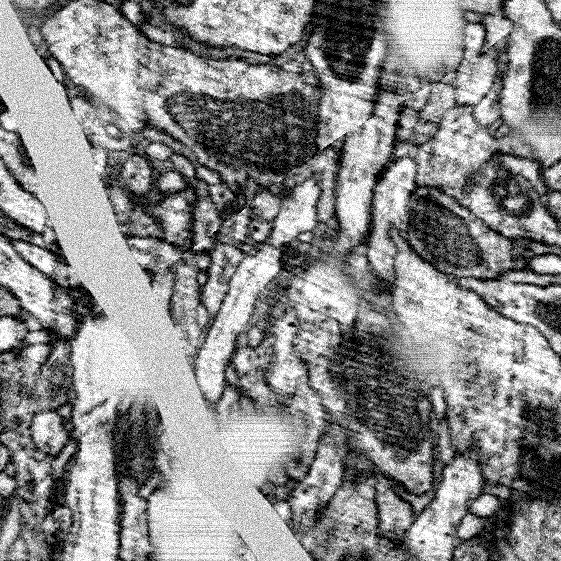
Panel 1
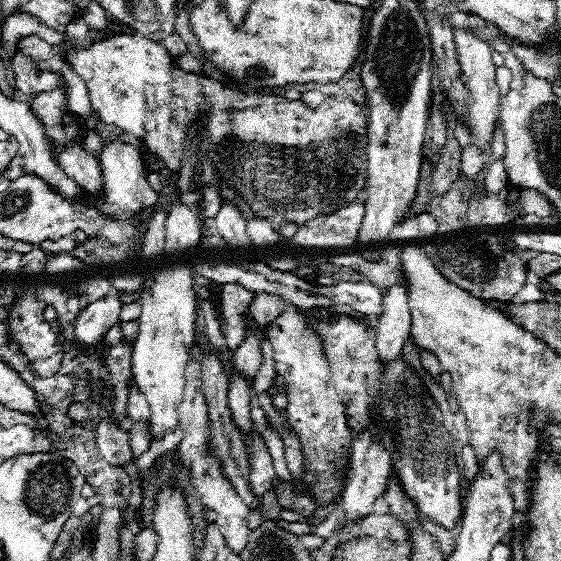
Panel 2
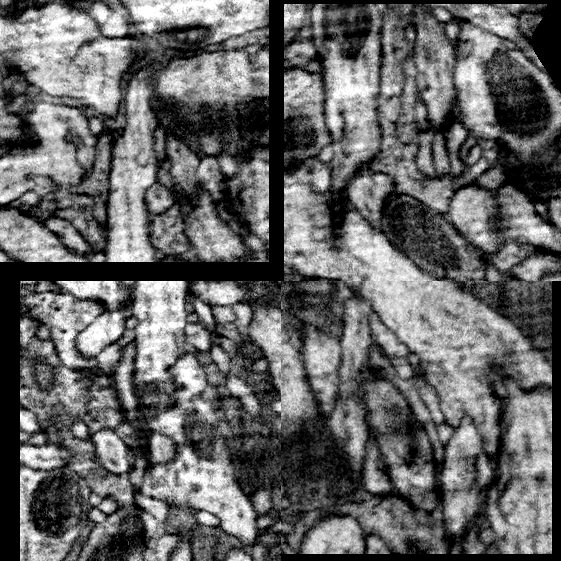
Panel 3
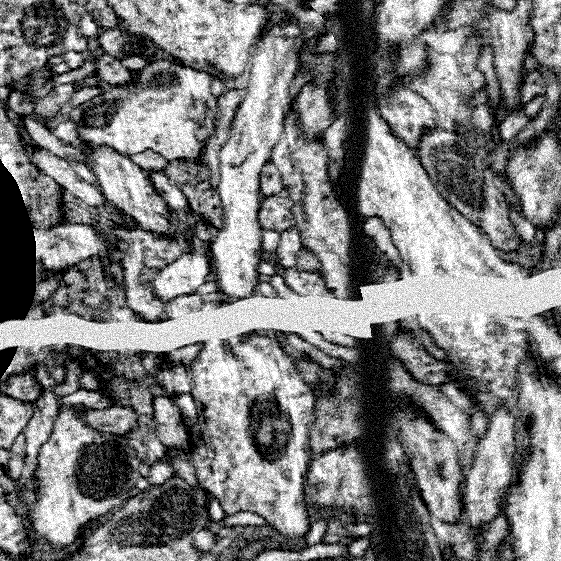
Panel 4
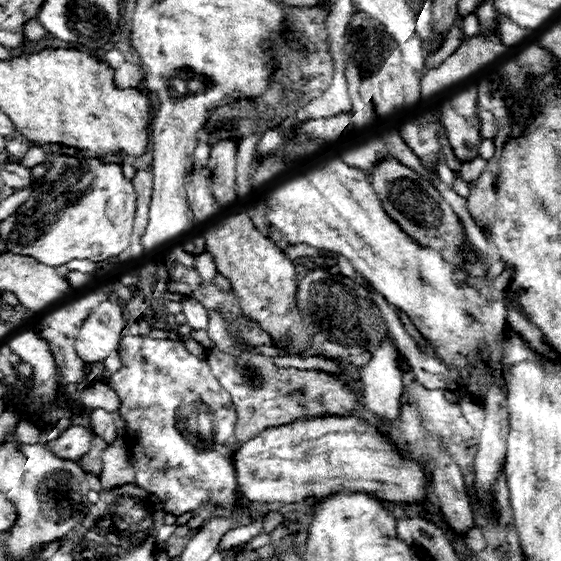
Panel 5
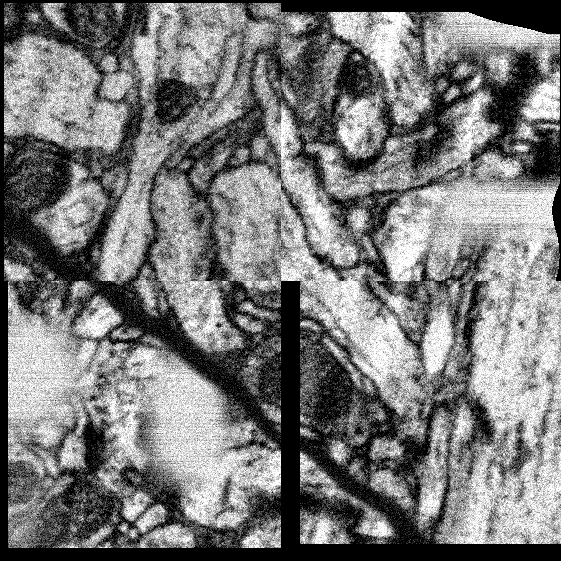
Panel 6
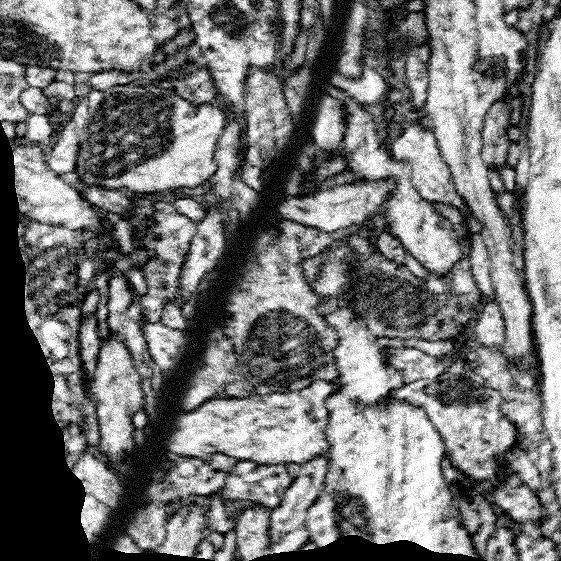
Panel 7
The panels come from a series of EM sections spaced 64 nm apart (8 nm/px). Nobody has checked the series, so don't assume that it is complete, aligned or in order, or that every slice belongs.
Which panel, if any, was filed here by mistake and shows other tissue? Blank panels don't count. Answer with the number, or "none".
none

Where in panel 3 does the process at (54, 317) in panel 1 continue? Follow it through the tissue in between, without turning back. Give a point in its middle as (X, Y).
(25, 237)

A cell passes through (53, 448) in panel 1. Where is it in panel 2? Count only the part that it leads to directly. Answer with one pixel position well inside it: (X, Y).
(114, 445)

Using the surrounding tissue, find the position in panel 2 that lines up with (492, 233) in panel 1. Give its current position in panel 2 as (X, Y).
(521, 253)

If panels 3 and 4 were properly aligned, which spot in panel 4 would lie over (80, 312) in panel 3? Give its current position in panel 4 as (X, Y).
(153, 256)

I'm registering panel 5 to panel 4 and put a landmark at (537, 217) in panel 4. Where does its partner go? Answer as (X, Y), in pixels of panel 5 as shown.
(510, 247)

